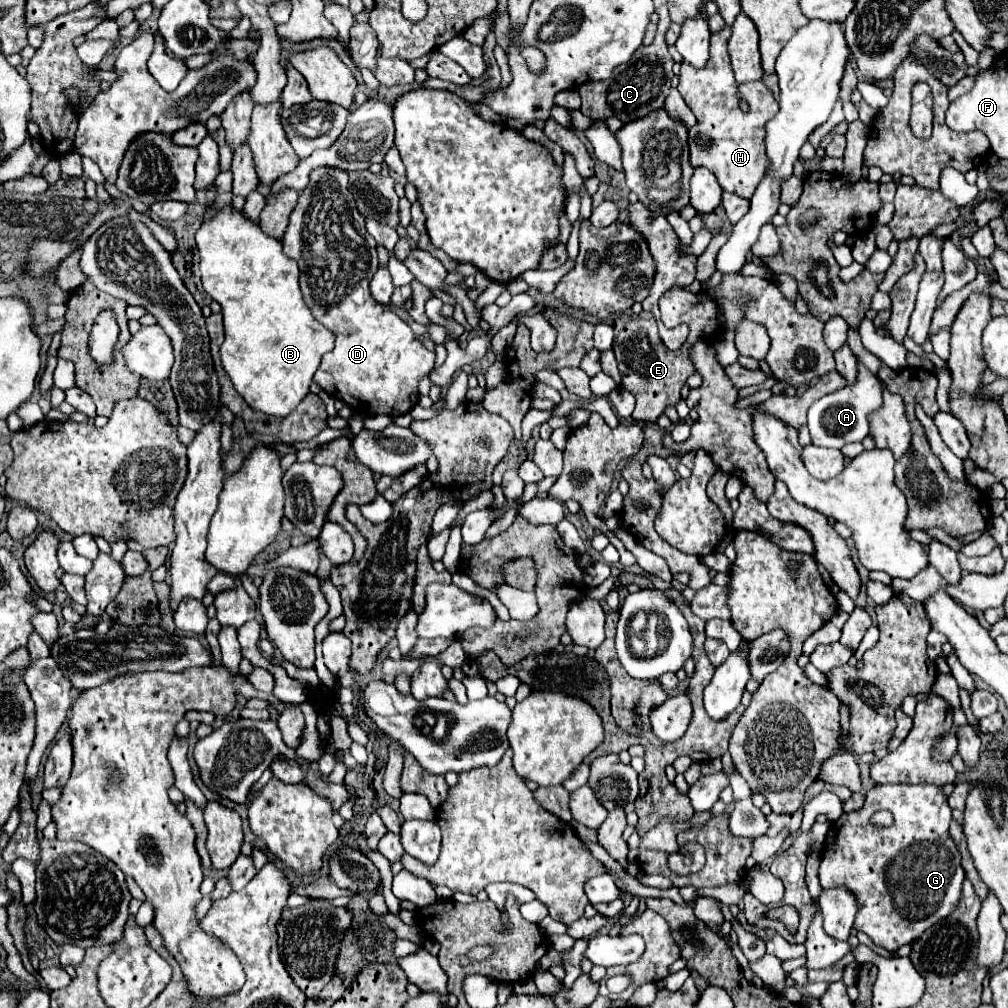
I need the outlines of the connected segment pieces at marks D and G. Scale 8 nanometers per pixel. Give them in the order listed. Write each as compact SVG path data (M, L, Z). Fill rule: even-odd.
M317 169L313 181L301 193L283 237L283 253L293 257L301 271L299 285L305 305L335 335L335 347L323 355L313 381L361 417L379 413L399 417L417 405L417 383L425 373L433 371L435 353L417 341L399 315L371 297L369 281L379 269L375 245L349 193L347 173ZM327 253L337 255L339 263L329 263Z
M875 785L873 789L867 791L865 805L861 809L851 811L851 813L843 813L837 821L831 823L827 839L825 839L825 849L823 849L821 865L819 865L819 879L821 879L821 887L823 889L843 887L843 889L847 889L849 893L855 895L857 905L859 905L859 911L857 911L857 917L855 917L855 925L853 925L855 931L863 931L865 935L869 935L873 939L875 945L879 945L879 947L883 947L887 951L895 951L901 945L913 943L925 929L929 929L931 925L935 925L937 921L945 919L949 913L953 913L953 909L957 907L957 903L961 899L961 885L963 885L963 879L965 879L965 871L961 867L961 853L957 851L957 845L953 843L953 839L949 835L949 823L951 823L951 807L947 805L945 793L937 785ZM881 809L887 809L887 811L893 813L895 823L891 827L875 827L875 825L869 823L871 815L875 811L881 811Z

